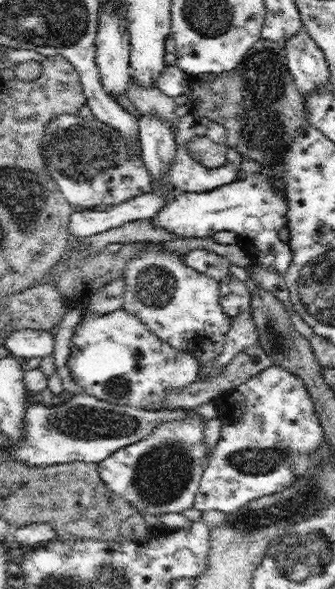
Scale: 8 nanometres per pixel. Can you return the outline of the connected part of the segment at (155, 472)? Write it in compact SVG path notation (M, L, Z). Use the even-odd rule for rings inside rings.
M190 409L188 420L160 422L142 440L128 444L97 463L107 489L126 500L136 512L148 511L158 518L194 507L200 478L209 461L203 441L206 420L194 409Z

